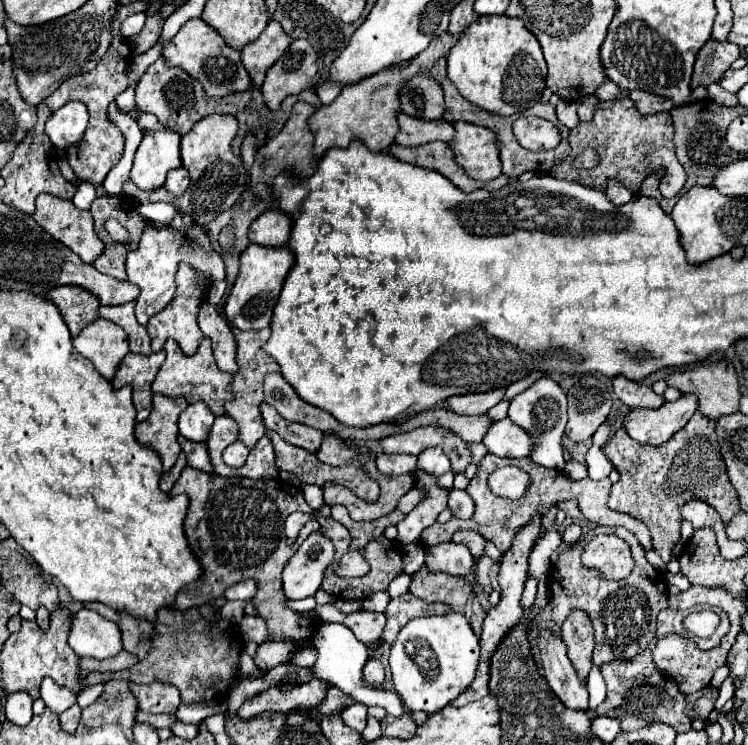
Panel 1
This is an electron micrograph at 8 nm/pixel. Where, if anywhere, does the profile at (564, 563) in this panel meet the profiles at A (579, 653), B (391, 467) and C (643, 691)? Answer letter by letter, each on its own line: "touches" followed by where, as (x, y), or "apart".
A: touches (591, 624)
B: apart
C: touches (625, 659)

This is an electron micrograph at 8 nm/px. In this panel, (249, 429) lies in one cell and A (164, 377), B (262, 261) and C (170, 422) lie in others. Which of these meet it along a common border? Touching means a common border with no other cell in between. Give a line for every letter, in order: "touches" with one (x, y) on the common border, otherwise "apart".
A: touches (233, 394)
B: touches (251, 329)
C: apart

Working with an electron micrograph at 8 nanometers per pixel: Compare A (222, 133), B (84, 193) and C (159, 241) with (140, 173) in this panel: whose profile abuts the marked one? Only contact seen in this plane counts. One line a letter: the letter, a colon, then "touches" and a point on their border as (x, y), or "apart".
A: touches (179, 151)
B: apart
C: apart

